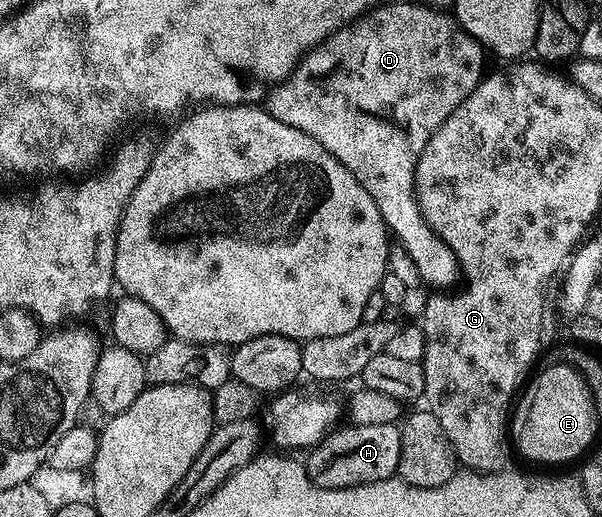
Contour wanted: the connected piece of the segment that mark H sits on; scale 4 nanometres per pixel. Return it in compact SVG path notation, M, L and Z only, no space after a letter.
M396 424L365 425L356 427L346 425L340 431L332 430L323 440L315 444L311 455L305 459L307 476L325 489L345 489L362 483L372 483L390 479L399 470L401 457L401 437Z

